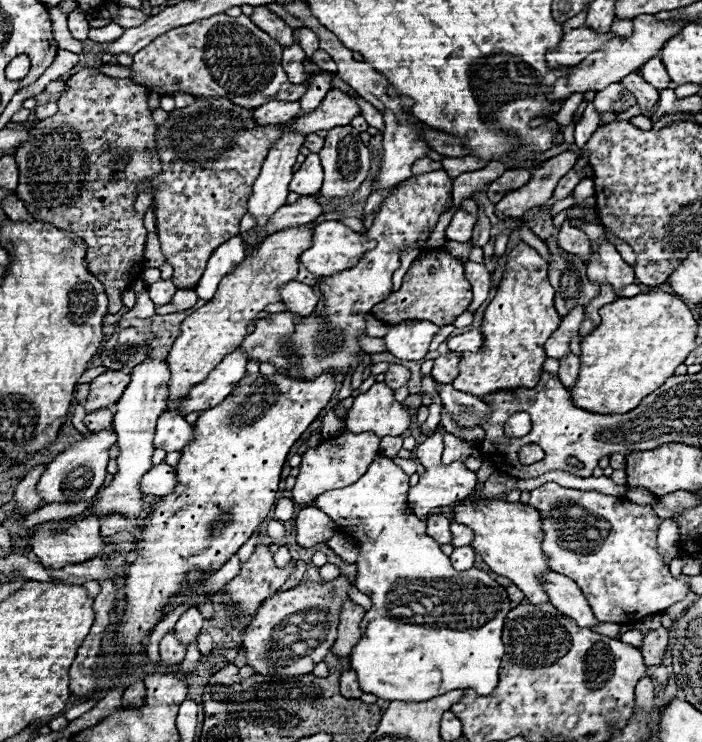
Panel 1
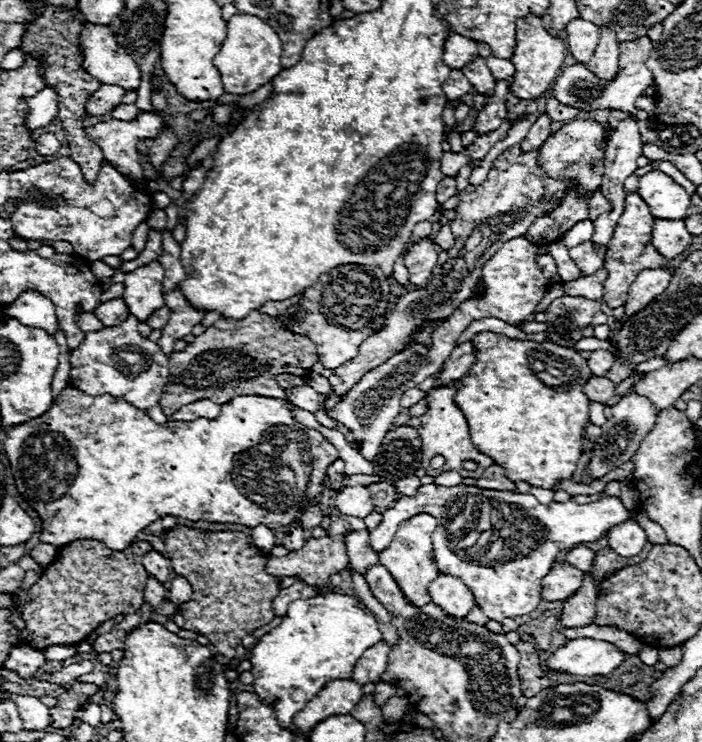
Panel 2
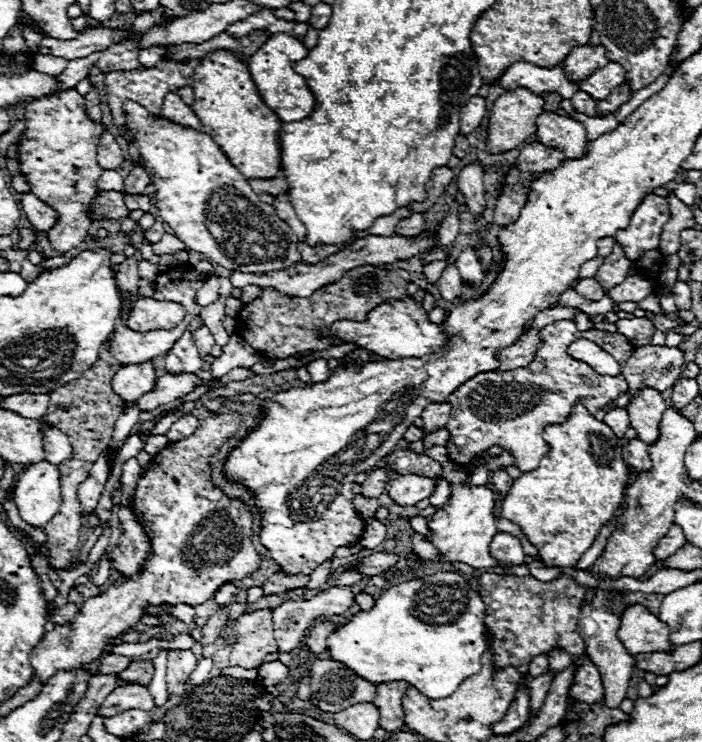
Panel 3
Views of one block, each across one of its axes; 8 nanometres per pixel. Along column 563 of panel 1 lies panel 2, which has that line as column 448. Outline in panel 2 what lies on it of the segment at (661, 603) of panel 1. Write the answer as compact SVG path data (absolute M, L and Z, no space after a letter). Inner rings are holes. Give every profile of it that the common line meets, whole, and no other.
M428 484L414 496L400 496L386 512L382 512L382 522L370 530L372 550L380 552L390 546L398 526L422 512L432 514L438 520L432 538L440 572L462 578L462 582L466 582L474 592L476 604L484 614L498 622L530 614L538 608L542 602L542 578L550 572L558 552L586 542L598 542L610 532L610 528L630 520L630 514L618 496L604 496L590 504L578 504L574 500L564 504L552 502L550 508L538 504L532 494L484 490L464 484L450 488ZM492 520L502 520L502 530L492 528ZM478 522L484 522L480 524L484 532L494 532L494 540L498 536L498 546L474 546L478 538L470 536L472 532L478 532Z

